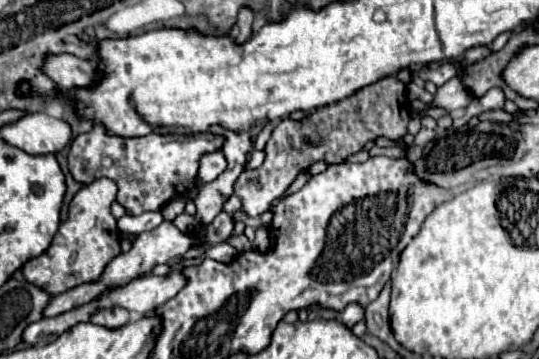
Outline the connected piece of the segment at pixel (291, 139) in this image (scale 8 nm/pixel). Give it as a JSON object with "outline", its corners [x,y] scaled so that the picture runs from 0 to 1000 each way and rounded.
{"outline":[[[720,212],[698,234],[686,234],[623,290],[590,301],[560,334],[523,329],[519,345],[505,362],[505,379],[494,401],[490,457],[475,474],[453,474],[434,513],[434,540],[449,552],[456,596],[475,607],[490,596],[505,574],[505,563],[534,529],[549,490],[557,479],[568,479],[579,457],[631,457],[646,435],[675,418],[675,407],[701,379],[742,390],[757,368],[757,334],[761,284],[753,262],[753,234],[742,228],[735,212]]]}

